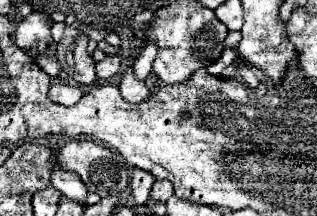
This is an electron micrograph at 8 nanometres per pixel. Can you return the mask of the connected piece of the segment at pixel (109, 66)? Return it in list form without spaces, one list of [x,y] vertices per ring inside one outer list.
[[[110,54],[110,56],[106,56],[106,60],[96,64],[96,76],[100,80],[112,78],[118,70],[120,70],[120,56],[118,54]]]

